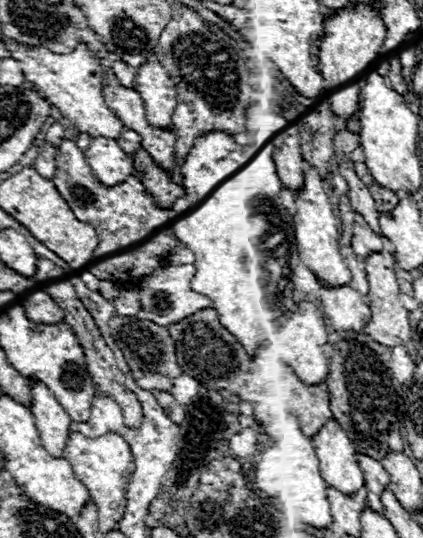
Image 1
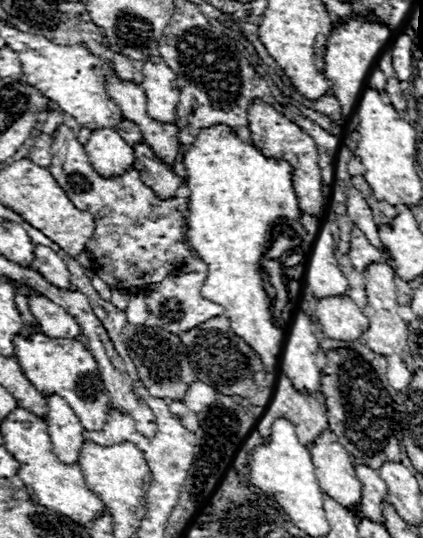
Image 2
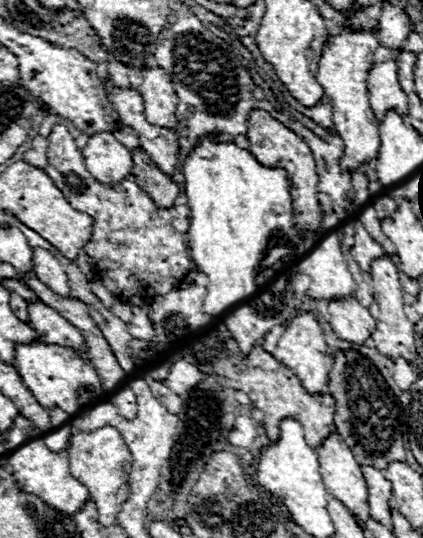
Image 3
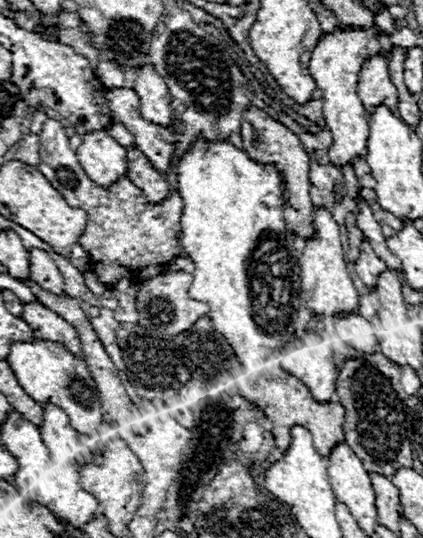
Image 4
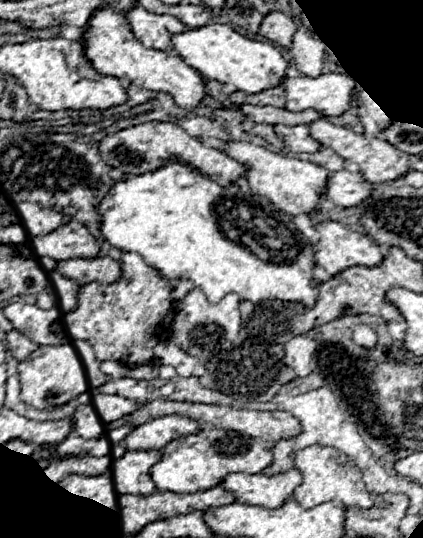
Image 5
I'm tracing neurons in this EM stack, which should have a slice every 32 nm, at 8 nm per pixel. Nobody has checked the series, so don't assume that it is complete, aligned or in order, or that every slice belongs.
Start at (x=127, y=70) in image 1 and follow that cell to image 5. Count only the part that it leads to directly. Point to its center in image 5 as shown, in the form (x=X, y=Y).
(x=14, y=234)

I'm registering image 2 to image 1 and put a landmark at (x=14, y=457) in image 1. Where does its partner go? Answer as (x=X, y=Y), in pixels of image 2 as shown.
(x=23, y=461)

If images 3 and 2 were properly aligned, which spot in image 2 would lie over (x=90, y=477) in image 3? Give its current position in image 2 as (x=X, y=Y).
(x=107, y=493)

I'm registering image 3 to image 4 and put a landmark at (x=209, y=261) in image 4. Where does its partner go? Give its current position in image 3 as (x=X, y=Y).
(x=221, y=273)

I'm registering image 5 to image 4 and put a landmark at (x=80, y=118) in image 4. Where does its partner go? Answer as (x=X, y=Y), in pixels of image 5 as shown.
(x=25, y=282)

